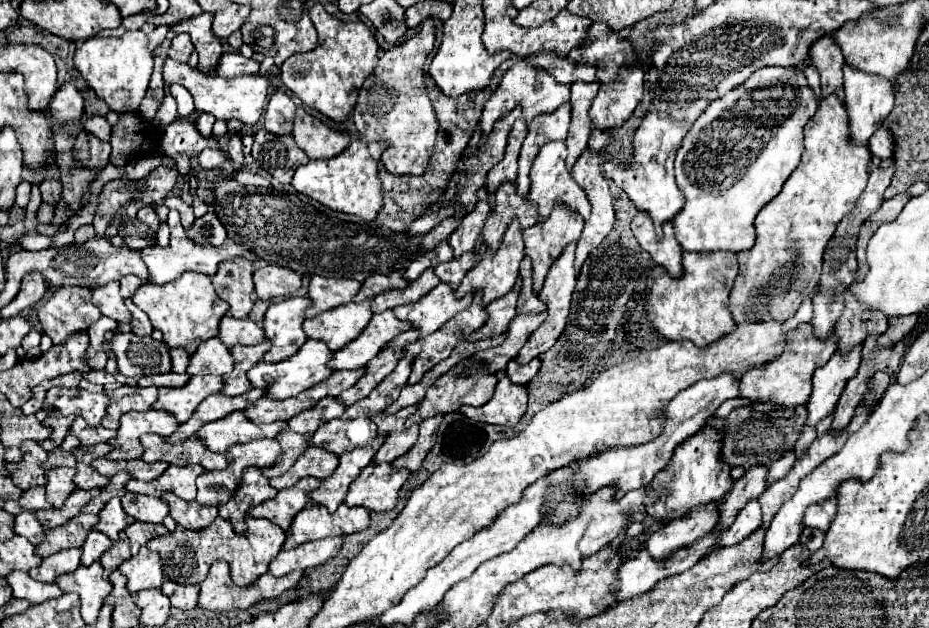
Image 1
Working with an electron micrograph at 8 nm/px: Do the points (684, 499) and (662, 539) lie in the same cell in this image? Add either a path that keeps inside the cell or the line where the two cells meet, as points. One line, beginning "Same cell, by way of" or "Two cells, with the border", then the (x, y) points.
Two cells, with the border (661, 523), (667, 523), (676, 520), (677, 518), (685, 517), (685, 514), (688, 514), (693, 511)

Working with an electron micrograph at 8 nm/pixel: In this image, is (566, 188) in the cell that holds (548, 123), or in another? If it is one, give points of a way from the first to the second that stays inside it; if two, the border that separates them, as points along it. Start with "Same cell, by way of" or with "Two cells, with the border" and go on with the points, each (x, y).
Two cells, with the border (527, 197), (527, 194), (529, 193), (531, 187), (530, 171), (533, 167), (534, 159), (538, 156), (538, 151), (546, 143), (554, 141), (565, 141)

